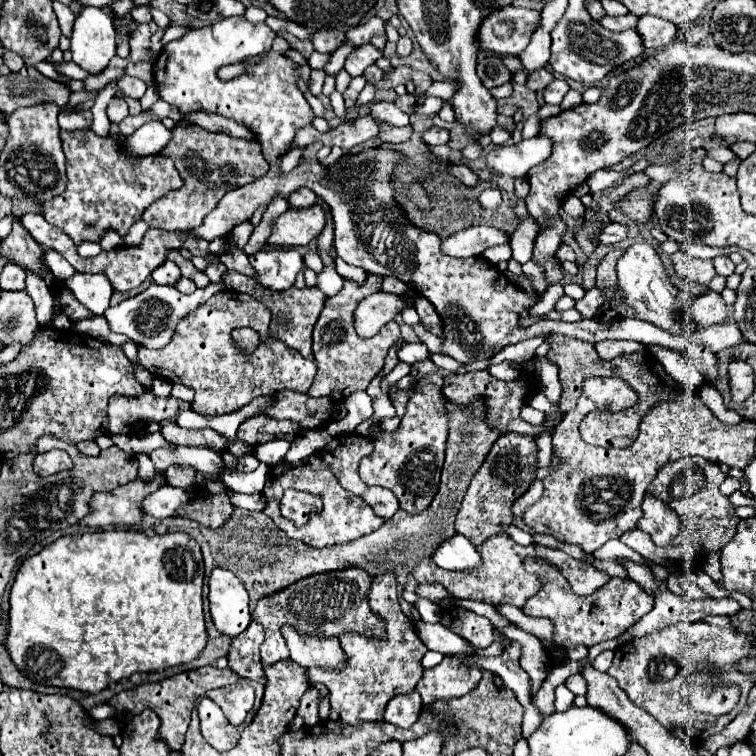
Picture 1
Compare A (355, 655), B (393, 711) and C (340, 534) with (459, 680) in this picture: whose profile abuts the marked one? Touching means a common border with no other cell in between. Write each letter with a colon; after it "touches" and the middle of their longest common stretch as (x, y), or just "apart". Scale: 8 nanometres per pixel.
A: touches (458, 652)
B: touches (420, 697)
C: apart

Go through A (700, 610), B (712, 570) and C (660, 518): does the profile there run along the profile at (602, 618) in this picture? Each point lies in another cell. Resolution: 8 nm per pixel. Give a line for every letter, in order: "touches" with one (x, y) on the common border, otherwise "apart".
A: touches (634, 623)
B: apart
C: apart

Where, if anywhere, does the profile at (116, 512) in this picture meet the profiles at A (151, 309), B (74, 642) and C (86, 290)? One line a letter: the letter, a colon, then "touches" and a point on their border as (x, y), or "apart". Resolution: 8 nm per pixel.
A: apart
B: touches (119, 526)
C: apart

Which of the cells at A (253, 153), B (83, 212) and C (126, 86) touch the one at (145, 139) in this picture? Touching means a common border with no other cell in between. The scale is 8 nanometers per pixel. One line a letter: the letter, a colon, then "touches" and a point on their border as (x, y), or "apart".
A: touches (169, 140)
B: touches (138, 155)
C: apart

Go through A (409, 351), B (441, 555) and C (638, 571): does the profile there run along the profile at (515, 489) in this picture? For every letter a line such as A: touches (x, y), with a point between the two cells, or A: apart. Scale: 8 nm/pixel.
A: apart
B: touches (467, 539)
C: apart

